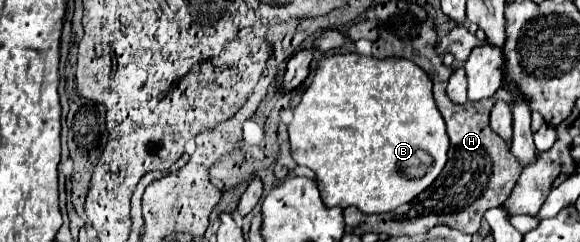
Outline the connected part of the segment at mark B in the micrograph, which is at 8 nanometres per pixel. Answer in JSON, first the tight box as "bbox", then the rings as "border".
{"bbox":[288,53,450,215],"border":[[[358,53],[332,55],[318,63],[312,83],[294,107],[288,133],[292,159],[296,165],[314,171],[324,205],[342,209],[354,205],[366,215],[394,211],[430,187],[444,169],[450,147],[444,119],[432,97],[428,73],[408,59],[378,59]]]}

